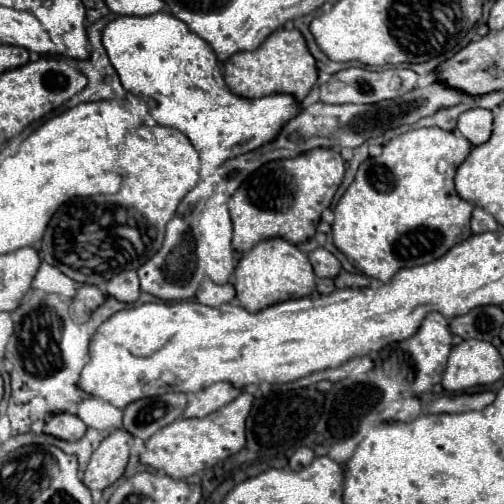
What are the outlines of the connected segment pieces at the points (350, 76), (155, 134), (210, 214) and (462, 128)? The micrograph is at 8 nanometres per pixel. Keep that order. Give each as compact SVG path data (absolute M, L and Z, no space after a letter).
M346 68L330 76L328 82L320 84L320 100L328 104L376 104L382 100L392 100L404 96L414 88L418 74L408 68L388 68L388 70L366 70L366 68Z
M160 124L140 126L128 134L124 148L118 158L124 184L116 194L98 194L88 198L72 198L52 216L46 234L42 238L42 260L64 272L68 278L80 284L102 284L122 270L138 270L164 242L164 228L168 220L176 214L176 206L198 182L200 156L196 148L180 130Z
M214 206L200 218L202 238L208 246L206 274L212 282L230 282L234 272L234 250L232 250L232 222L226 206Z
M472 108L458 118L458 132L472 144L484 144L492 134L492 112L484 108Z

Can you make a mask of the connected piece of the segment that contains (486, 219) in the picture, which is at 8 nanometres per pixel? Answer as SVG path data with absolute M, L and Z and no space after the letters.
M474 208L472 212L472 234L484 234L484 232L496 232L498 222L492 214L488 214L484 208Z

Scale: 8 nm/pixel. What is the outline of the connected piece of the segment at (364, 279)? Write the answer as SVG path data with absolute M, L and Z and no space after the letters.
M350 272L338 274L334 282L336 282L338 288L362 288L362 286L370 286L370 278L368 278L368 276L350 274Z

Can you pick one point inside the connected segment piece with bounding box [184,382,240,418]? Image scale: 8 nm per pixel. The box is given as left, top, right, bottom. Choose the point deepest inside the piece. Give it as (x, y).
(202, 403)

